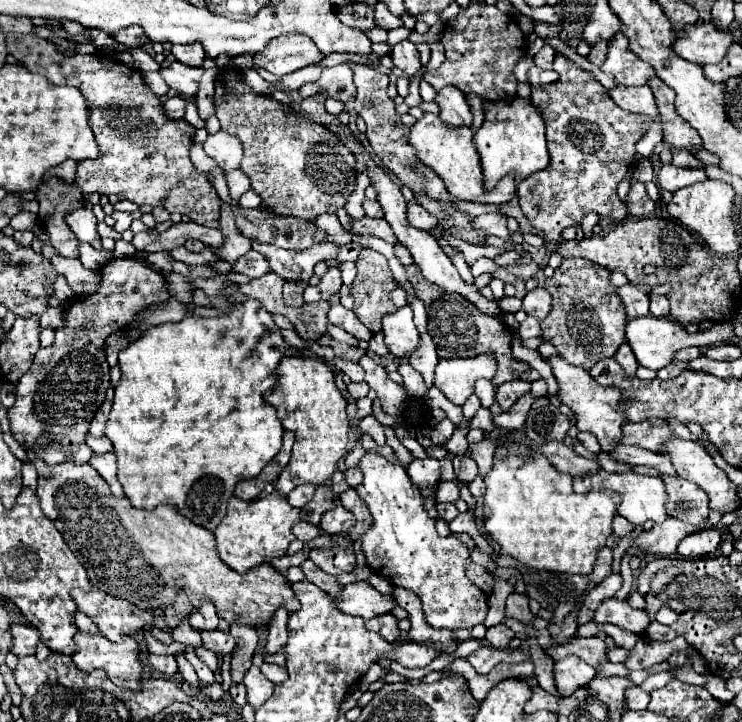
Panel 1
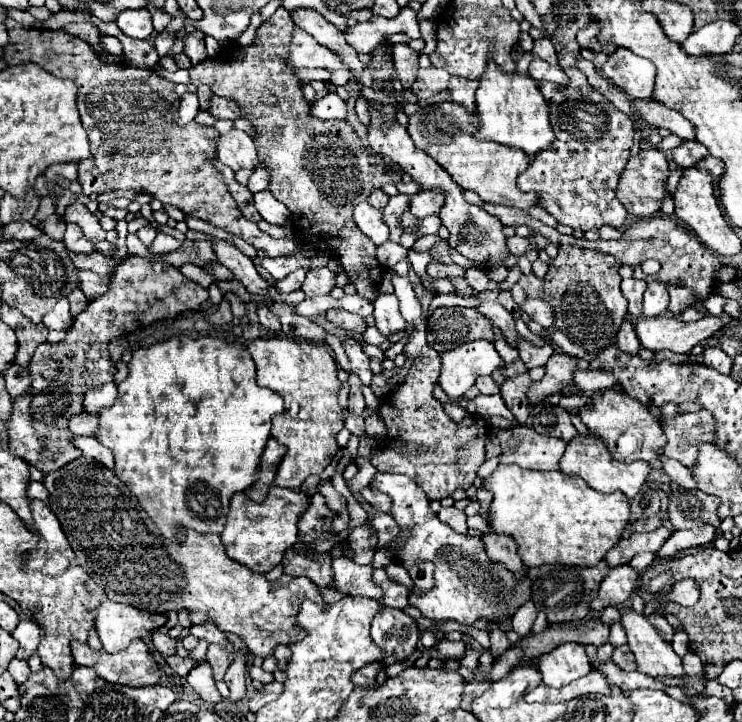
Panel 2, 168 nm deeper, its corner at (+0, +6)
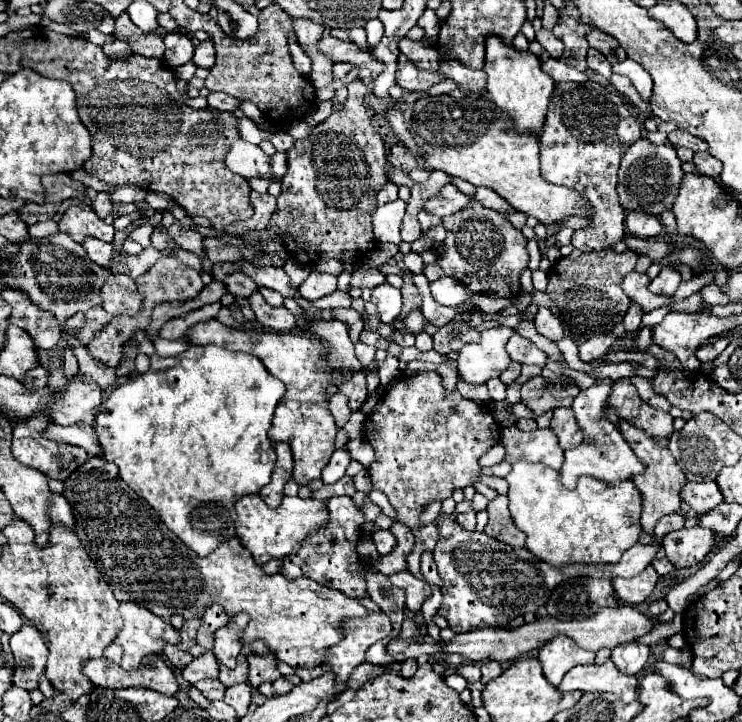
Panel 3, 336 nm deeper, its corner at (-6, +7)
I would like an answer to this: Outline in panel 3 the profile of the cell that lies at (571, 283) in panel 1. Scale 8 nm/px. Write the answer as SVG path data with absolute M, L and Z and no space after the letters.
M574 249L570 257L562 257L550 267L550 283L546 293L558 305L562 321L568 327L572 339L588 339L598 333L608 333L618 323L622 323L630 307L630 299L622 291L620 283L634 269L636 259L638 255L630 249L624 253L616 253L614 249L580 253Z

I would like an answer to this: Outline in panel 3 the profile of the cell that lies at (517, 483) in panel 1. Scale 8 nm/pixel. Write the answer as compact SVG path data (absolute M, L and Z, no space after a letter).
M518 461L512 465L512 471L506 475L510 485L510 513L520 531L526 533L526 547L540 557L542 561L562 567L570 563L616 563L622 553L630 549L640 539L640 511L642 511L642 495L632 481L620 481L616 485L604 485L602 481L594 481L594 477L580 477L576 489L566 489L560 483L558 471L540 465Z

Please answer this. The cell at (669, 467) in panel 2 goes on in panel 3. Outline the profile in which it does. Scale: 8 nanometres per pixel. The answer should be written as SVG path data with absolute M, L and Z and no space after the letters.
M688 481L682 489L682 501L688 503L692 507L692 511L696 511L698 515L704 515L710 509L714 509L716 505L720 505L724 501L724 497L714 481L708 481L708 483Z

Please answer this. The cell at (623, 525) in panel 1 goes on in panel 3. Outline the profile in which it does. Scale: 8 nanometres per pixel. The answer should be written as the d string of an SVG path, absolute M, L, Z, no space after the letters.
M672 513L668 517L662 517L658 521L658 525L656 525L656 537L664 537L664 535L668 535L672 531L682 529L684 527L684 521L686 521L686 517L680 515L680 513Z

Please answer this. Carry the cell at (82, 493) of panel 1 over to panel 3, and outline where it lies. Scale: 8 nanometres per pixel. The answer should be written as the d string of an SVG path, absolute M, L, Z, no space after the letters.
M90 457L84 465L80 465L80 469L76 469L64 481L64 485L66 485L64 497L72 505L74 517L76 517L76 535L120 603L130 601L130 603L142 605L150 609L154 615L164 617L164 619L172 615L180 615L184 619L202 617L204 609L212 603L224 605L224 611L230 617L236 617L238 613L244 611L250 615L250 623L242 637L244 643L264 639L268 649L276 653L278 661L284 661L292 667L322 665L324 653L328 653L328 649L332 645L338 645L344 637L342 623L348 621L348 617L368 615L366 607L360 605L358 601L346 597L344 593L336 589L318 585L312 579L290 581L282 573L266 575L260 569L260 565L254 563L248 549L244 549L236 537L224 541L208 557L194 555L176 535L172 535L170 529L166 529L164 523L160 523L154 509L144 499L140 499L130 487L126 487L126 483L118 475L118 467L114 463L108 463L102 457Z

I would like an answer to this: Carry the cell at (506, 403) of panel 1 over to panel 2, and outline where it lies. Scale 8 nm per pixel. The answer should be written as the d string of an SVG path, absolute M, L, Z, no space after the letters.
M518 374L514 378L508 378L502 388L500 394L506 402L506 406L510 408L510 412L516 416L516 420L520 424L526 422L528 418L528 402L526 402L526 390L530 386L530 376L528 374Z

